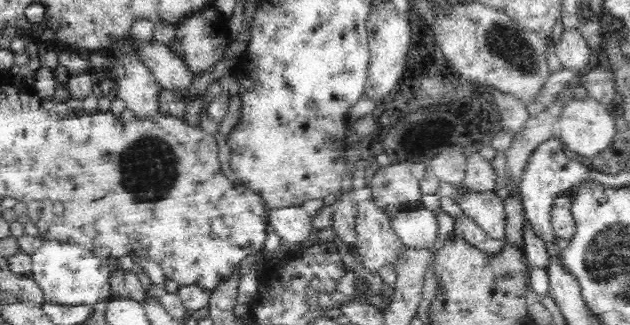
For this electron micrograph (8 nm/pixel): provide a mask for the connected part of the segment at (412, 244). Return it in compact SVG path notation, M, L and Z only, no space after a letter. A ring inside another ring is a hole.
M422 206L413 211L399 211L390 221L399 240L409 249L430 249L439 241L437 215Z

